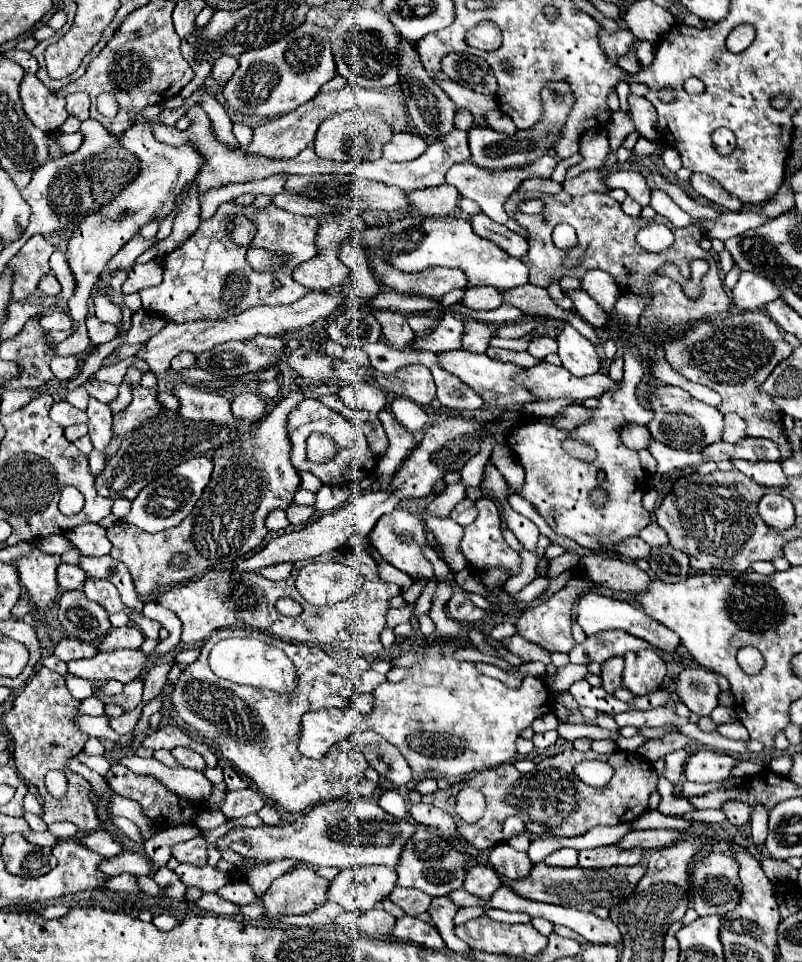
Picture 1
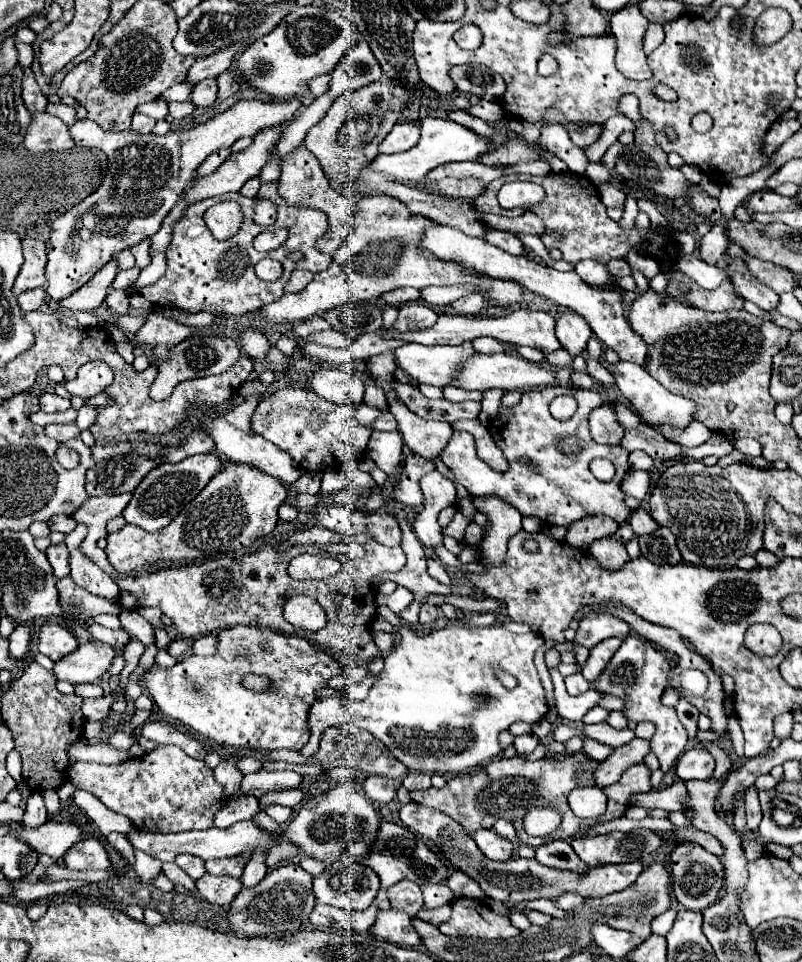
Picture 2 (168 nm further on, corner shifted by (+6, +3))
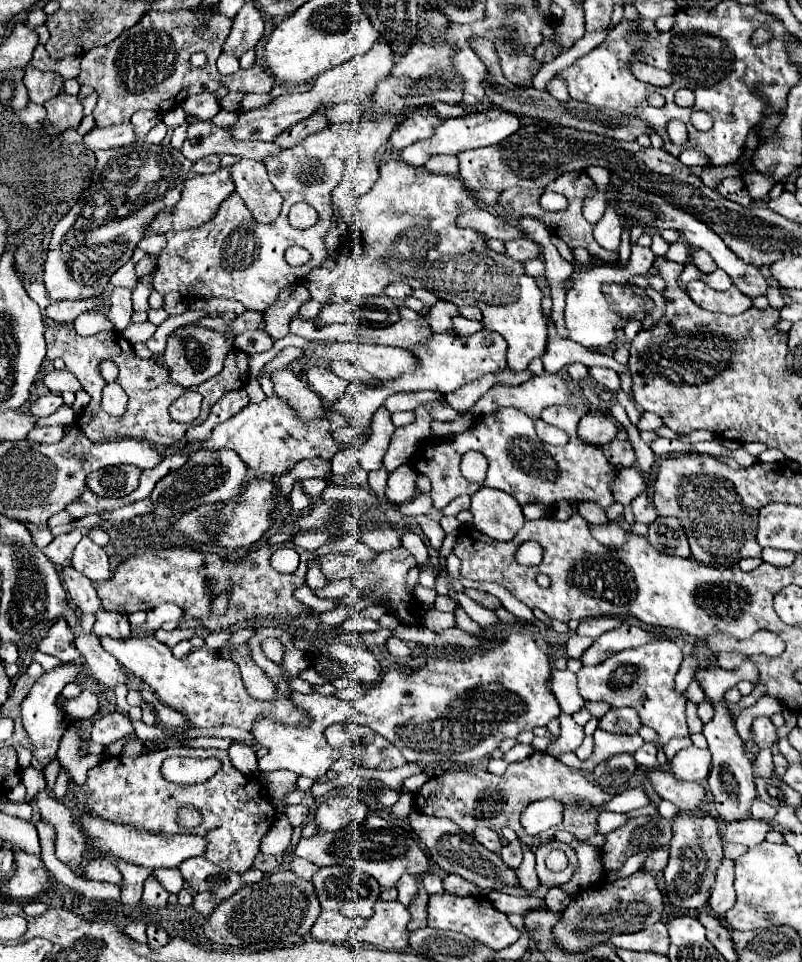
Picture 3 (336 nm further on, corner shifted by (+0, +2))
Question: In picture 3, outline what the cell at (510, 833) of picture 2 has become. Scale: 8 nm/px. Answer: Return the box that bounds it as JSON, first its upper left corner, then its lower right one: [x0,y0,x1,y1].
[499,828,523,869]

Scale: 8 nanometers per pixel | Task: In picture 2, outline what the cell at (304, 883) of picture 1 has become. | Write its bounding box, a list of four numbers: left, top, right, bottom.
[227,863,315,939]

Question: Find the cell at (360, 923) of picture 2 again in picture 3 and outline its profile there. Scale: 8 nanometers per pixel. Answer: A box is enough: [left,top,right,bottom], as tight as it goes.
[311,910,363,944]

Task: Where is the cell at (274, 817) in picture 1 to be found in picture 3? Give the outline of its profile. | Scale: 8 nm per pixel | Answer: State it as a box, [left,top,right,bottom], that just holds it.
[285,806,309,826]

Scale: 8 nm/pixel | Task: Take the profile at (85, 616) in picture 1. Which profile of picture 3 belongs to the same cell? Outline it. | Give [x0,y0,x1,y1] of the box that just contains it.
[61,566,103,614]

